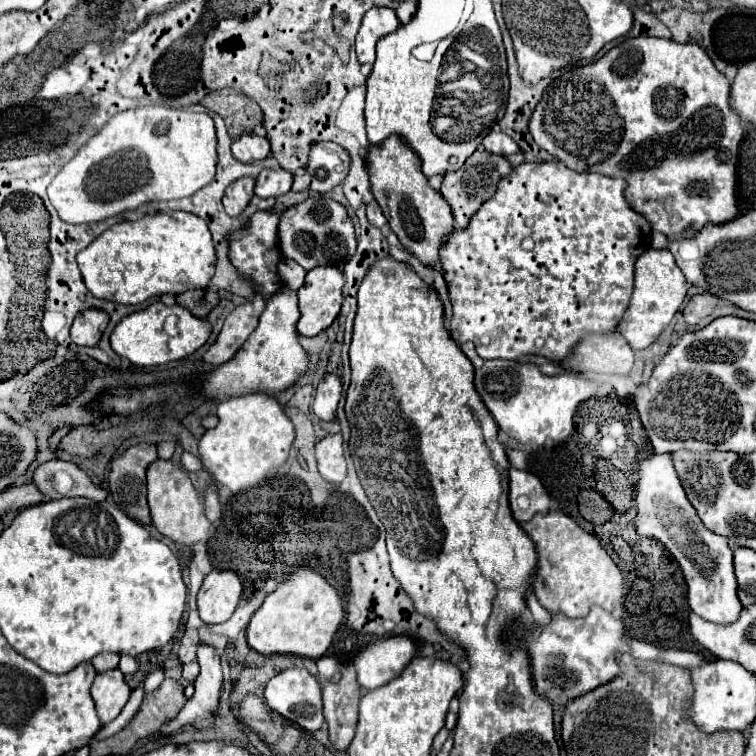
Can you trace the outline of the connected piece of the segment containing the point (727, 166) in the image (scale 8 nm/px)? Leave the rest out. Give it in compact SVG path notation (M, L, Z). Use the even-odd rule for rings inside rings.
M635 37L625 39L619 43L619 47L609 49L601 59L563 69L561 75L545 89L541 101L537 103L535 111L529 119L529 133L535 139L535 143L545 149L549 155L565 163L573 171L591 171L601 173L607 177L621 177L627 185L627 199L631 207L641 213L655 231L665 233L667 237L673 237L677 233L683 233L689 227L695 227L697 231L705 223L725 223L739 215L739 201L737 201L737 159L739 159L739 145L743 139L743 127L737 117L737 113L729 105L729 81L725 75L721 75L713 61L707 57L707 53L697 43L675 43L671 39L659 39L659 37Z

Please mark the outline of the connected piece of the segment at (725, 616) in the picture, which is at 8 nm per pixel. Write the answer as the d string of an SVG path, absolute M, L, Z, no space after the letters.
M653 455L643 459L637 469L639 475L633 477L633 525L639 537L651 537L665 545L665 549L679 563L685 583L687 601L693 613L701 615L705 621L713 623L733 623L743 609L737 599L737 581L733 575L733 553L727 539L709 533L701 523L693 505L689 503L669 455Z

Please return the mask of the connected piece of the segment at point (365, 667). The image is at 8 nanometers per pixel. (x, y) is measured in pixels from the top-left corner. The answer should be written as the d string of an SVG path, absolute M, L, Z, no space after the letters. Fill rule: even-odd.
M389 637L371 643L353 658L357 683L363 689L377 689L405 669L409 659L415 657L415 645L409 637Z

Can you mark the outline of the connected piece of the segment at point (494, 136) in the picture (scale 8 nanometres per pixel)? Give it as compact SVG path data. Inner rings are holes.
M491 131L483 139L483 147L489 153L497 153L497 155L511 155L511 153L517 153L519 151L517 143L513 143L513 139L509 139L509 135L505 135L501 131Z

